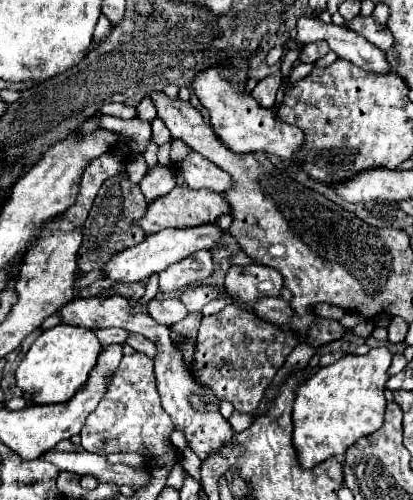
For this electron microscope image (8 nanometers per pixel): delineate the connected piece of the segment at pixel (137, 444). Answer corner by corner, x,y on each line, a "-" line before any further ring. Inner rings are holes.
141,353
123,355
117,371
111,375
105,395
99,401
97,409
87,417
85,427
81,429
81,445
89,453
109,455
109,453
141,453
151,463
157,463
161,455
171,449
171,433
173,423
165,409
161,407
161,399
157,393
153,359

